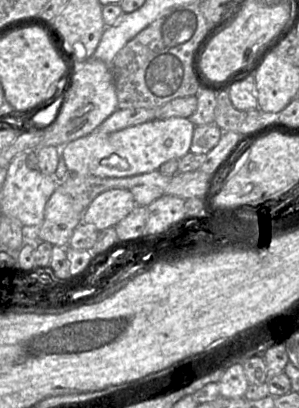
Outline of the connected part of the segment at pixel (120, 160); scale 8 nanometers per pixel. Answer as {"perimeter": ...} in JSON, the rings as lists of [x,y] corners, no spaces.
{"perimeter":[[[171,117],[155,119],[112,133],[93,133],[67,143],[63,158],[70,174],[93,175],[97,177],[124,178],[157,171],[170,160],[180,160],[190,152],[195,125],[189,118]]]}

